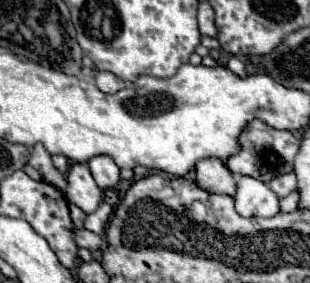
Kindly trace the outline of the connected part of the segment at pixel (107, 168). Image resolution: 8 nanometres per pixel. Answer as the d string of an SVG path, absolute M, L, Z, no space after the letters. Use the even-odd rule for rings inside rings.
M97 156L97 158L91 158L87 162L89 166L89 172L95 180L95 184L101 188L101 190L107 190L107 188L115 188L119 184L119 168L117 164L109 158L109 156Z

